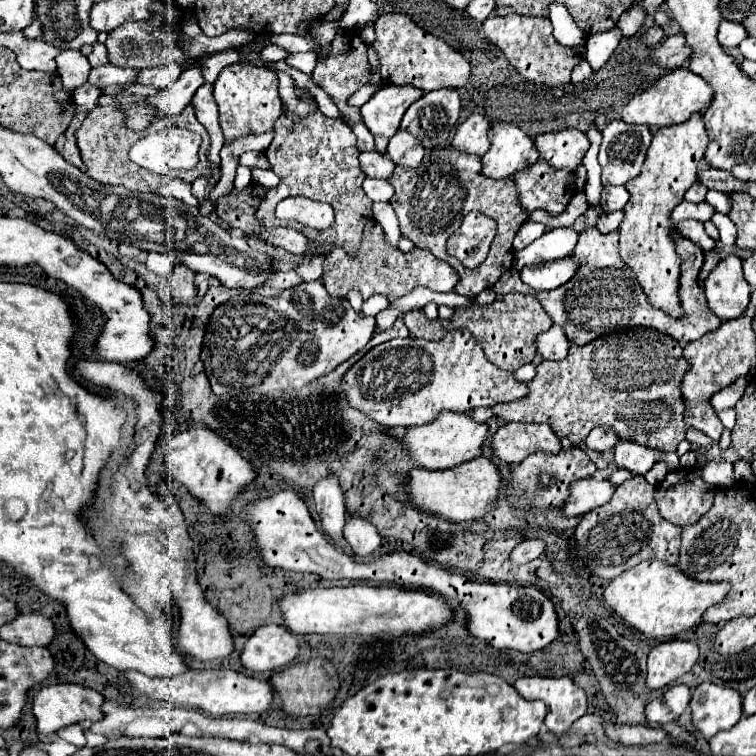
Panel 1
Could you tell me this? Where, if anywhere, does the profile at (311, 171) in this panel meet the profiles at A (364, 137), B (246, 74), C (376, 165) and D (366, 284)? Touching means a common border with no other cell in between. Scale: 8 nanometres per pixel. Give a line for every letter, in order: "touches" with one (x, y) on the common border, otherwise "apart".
A: touches (354, 136)
B: touches (277, 118)
C: touches (360, 165)
D: touches (358, 245)

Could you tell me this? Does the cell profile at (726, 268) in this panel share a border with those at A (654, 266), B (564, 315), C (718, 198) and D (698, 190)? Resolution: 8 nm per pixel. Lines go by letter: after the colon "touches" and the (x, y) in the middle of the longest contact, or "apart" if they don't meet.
A: apart
B: touches (710, 308)
C: apart
D: apart

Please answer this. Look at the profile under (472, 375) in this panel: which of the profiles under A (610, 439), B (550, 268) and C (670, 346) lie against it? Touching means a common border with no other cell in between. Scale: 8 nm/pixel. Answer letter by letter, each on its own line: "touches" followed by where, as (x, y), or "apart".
A: apart
B: apart
C: touches (516, 399)

